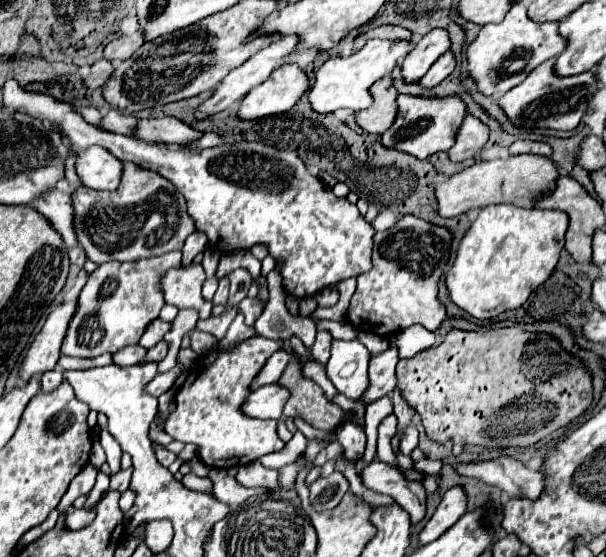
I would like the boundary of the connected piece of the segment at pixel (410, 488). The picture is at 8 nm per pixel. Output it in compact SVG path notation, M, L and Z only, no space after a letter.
M373 461L363 469L361 481L365 487L377 493L385 493L393 497L411 515L411 523L419 523L425 517L427 495L423 485L415 481L407 481L397 467L391 467L381 461Z

